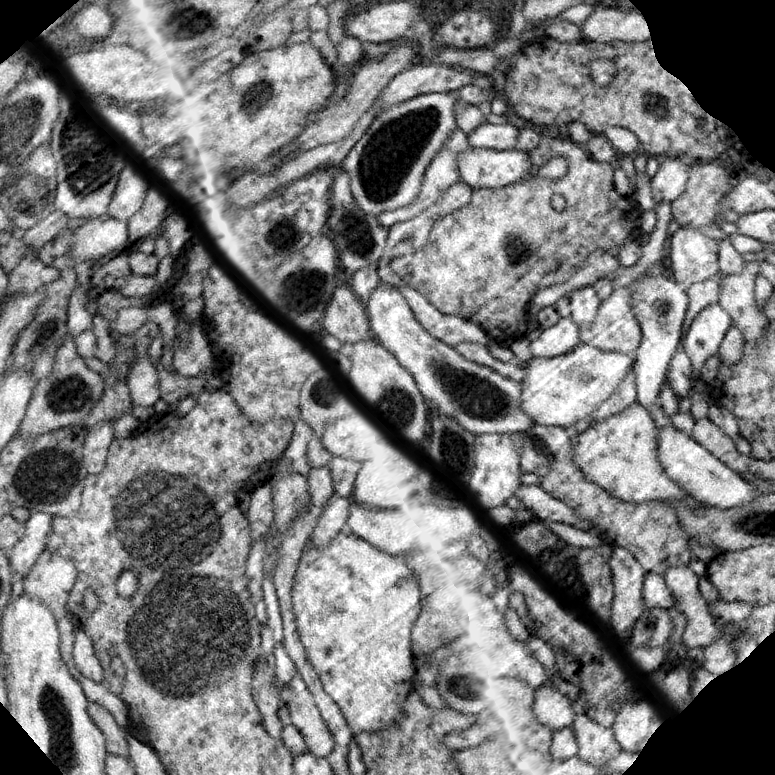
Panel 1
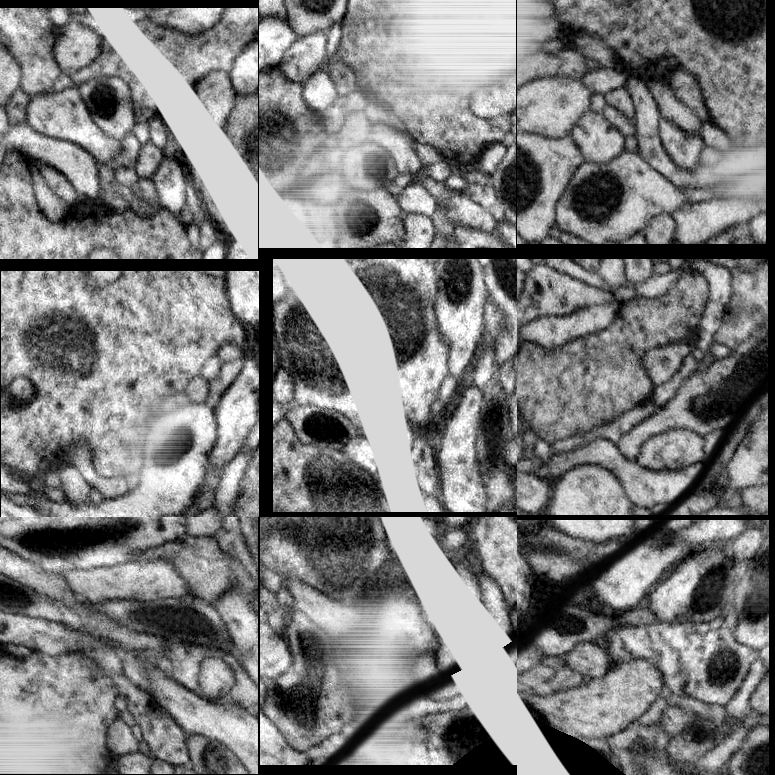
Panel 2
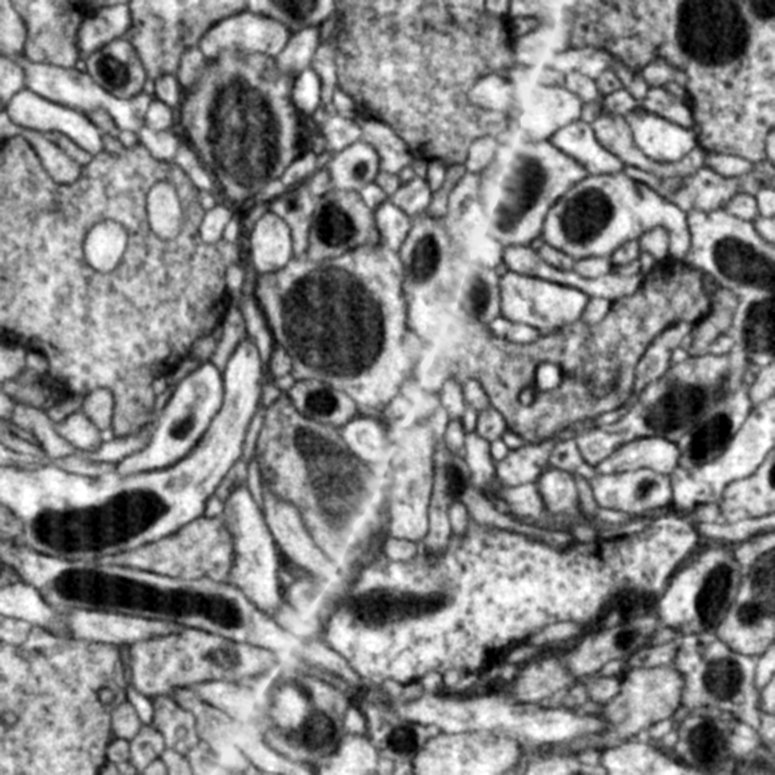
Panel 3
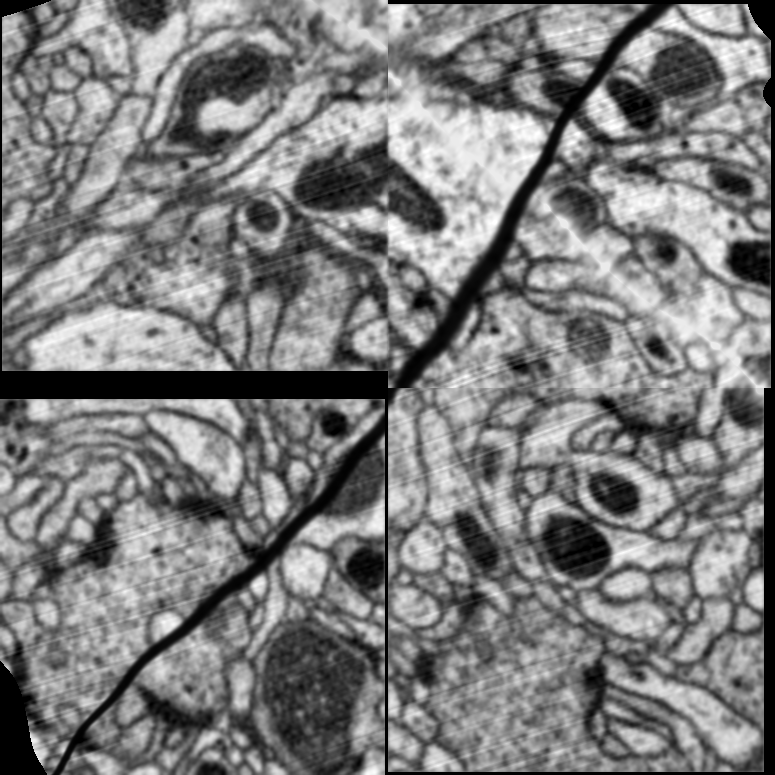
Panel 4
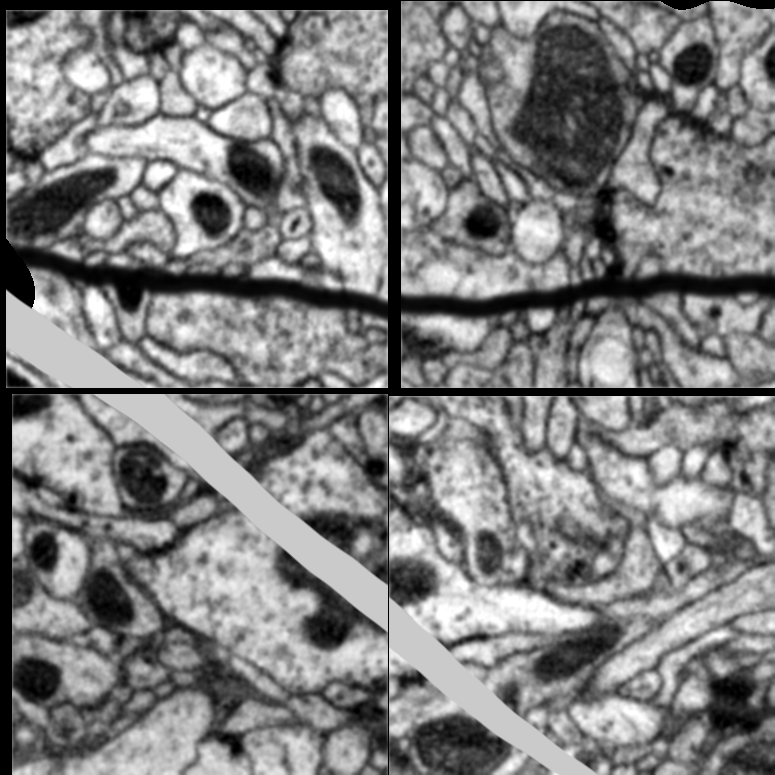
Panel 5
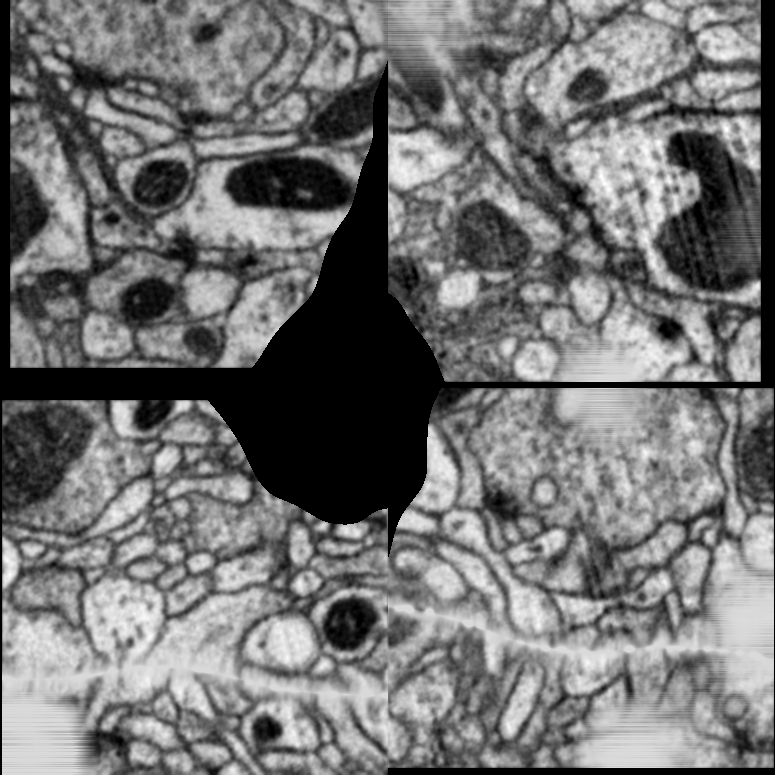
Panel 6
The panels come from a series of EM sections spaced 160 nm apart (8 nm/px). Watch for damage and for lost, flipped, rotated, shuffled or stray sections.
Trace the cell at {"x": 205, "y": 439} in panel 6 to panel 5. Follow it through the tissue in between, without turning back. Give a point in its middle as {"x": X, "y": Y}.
{"x": 481, "y": 6}

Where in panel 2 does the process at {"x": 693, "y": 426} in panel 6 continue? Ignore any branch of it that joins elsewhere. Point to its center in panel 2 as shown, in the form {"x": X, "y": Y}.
{"x": 102, "y": 362}

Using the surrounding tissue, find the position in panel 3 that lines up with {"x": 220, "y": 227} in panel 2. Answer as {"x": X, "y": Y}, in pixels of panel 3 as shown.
{"x": 241, "y": 199}

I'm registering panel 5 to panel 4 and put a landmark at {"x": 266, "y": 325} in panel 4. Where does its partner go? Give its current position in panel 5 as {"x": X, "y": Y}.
{"x": 517, "y": 464}

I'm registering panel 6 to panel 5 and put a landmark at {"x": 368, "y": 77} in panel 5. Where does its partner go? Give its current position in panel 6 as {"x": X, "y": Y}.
{"x": 212, "y": 545}

